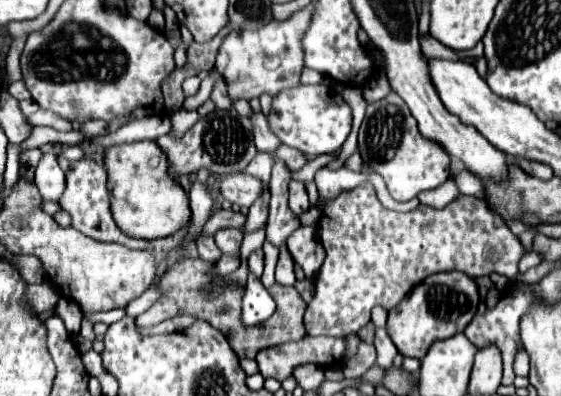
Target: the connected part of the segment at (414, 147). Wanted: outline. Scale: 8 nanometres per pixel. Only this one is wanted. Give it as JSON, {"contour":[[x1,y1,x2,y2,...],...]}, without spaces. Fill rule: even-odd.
{"contour":[[396,93,368,105,358,133,358,149,364,163,384,177,386,187,396,201,410,201,420,191,442,185,450,175,448,153,444,153,444,149,440,149,434,141,420,137,416,119]]}

